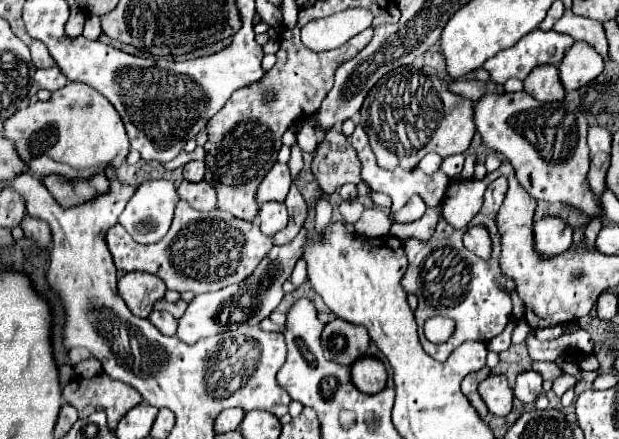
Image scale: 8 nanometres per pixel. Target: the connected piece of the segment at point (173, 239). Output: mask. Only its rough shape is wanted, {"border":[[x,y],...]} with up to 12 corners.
{"border":[[183,200],[157,244],[121,224],[105,240],[119,270],[169,290],[217,292],[272,248],[257,222]]}

